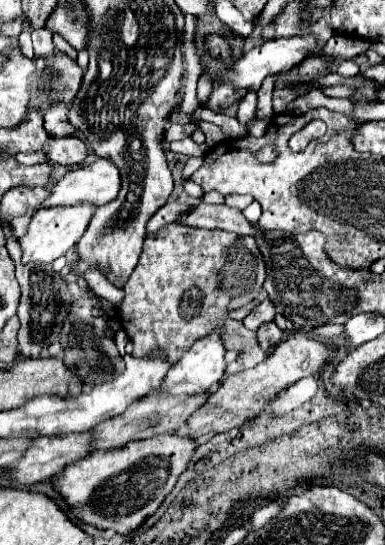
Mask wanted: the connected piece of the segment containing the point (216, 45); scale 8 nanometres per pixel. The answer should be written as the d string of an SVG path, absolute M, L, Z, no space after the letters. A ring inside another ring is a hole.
M216 34L210 36L206 48L208 48L214 56L218 56L218 54L222 52L222 58L224 58L224 60L230 60L230 46L228 46L228 42L226 42L222 36L216 36Z

